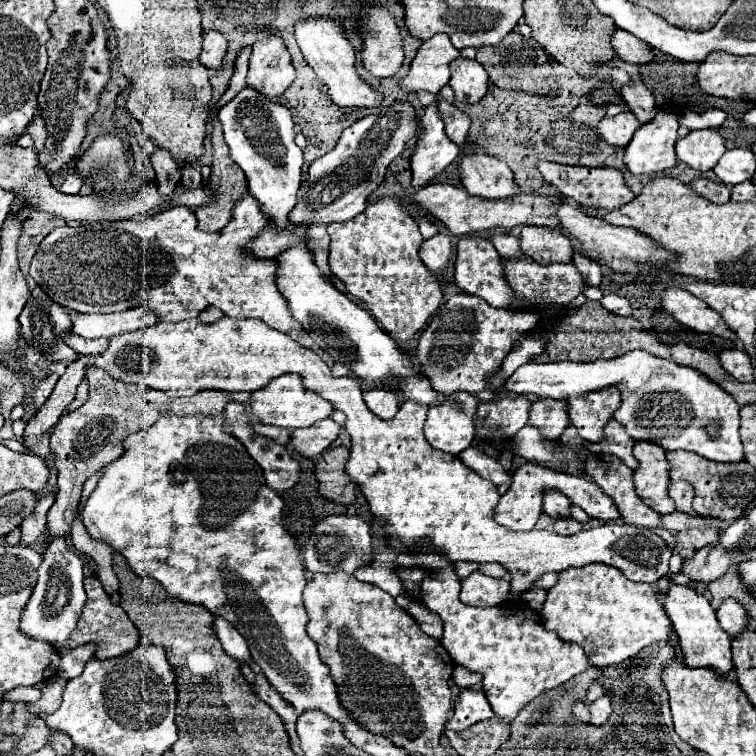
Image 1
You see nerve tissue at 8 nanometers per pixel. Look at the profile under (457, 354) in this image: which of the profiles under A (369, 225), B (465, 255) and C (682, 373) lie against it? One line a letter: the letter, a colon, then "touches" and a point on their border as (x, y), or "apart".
A: touches (430, 318)
B: touches (488, 303)
C: touches (510, 390)

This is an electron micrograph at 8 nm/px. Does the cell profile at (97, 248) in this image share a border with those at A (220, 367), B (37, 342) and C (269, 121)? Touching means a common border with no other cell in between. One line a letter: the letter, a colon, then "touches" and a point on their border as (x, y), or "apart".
A: touches (284, 333)
B: touches (50, 297)
C: touches (258, 207)

